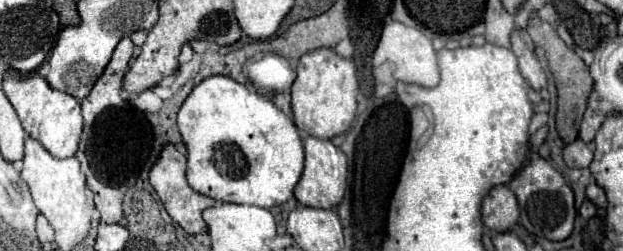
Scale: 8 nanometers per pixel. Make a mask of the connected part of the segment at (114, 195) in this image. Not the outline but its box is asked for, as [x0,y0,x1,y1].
[87,161,129,223]

